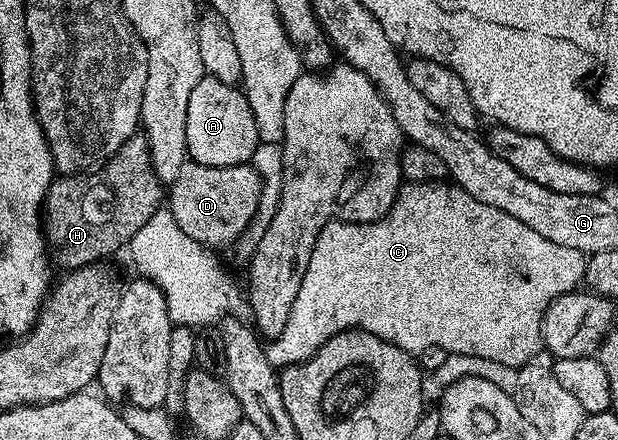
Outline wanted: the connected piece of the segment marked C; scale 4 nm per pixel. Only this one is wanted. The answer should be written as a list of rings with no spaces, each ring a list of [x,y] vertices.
[[[409,182],[401,185],[398,196],[385,218],[377,222],[341,222],[333,220],[327,222],[322,232],[316,237],[314,252],[310,256],[310,264],[302,276],[302,288],[298,288],[298,296],[294,296],[294,304],[290,308],[290,320],[286,320],[286,328],[271,343],[270,357],[272,365],[277,368],[293,366],[299,362],[306,362],[334,336],[343,330],[365,330],[374,336],[378,336],[387,342],[393,342],[398,348],[402,348],[407,354],[417,356],[424,348],[438,345],[444,348],[449,356],[465,354],[468,358],[481,358],[484,362],[497,362],[500,366],[512,366],[519,368],[529,365],[536,353],[541,353],[543,332],[542,320],[546,308],[558,296],[571,294],[581,285],[584,276],[585,255],[579,254],[574,248],[556,250],[554,240],[546,240],[546,236],[540,236],[529,230],[488,230],[488,208],[490,204],[476,206],[478,200],[470,196],[466,191],[452,188],[449,194],[428,194],[429,183]]]

